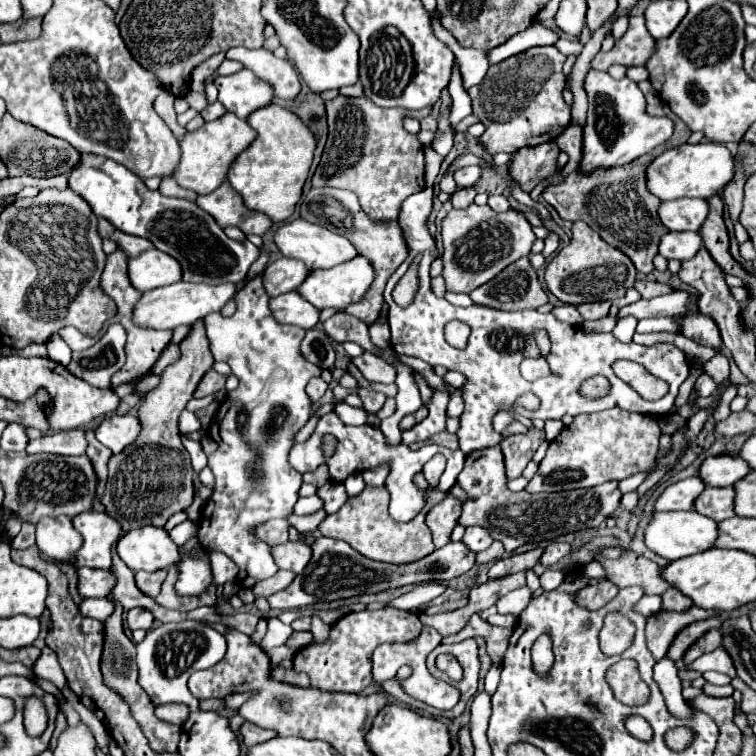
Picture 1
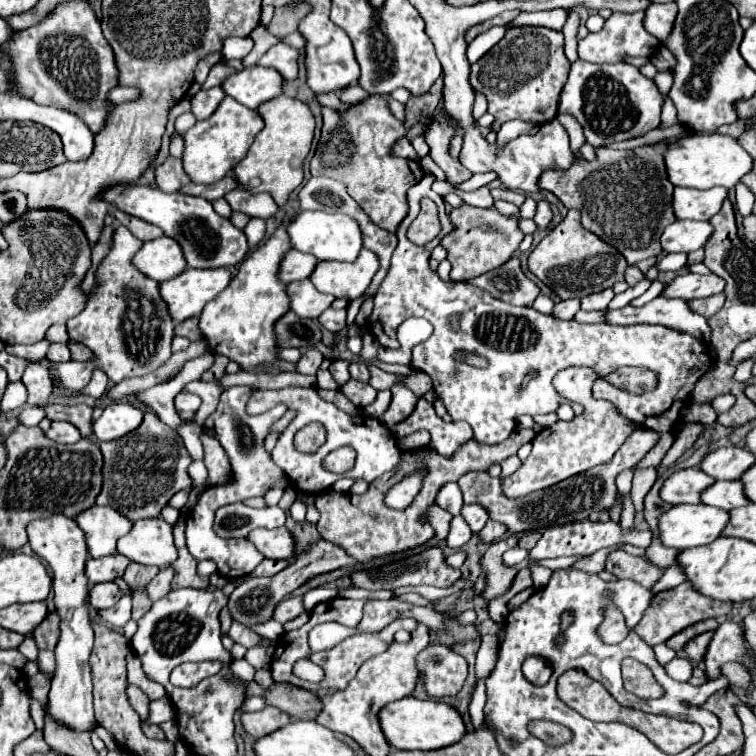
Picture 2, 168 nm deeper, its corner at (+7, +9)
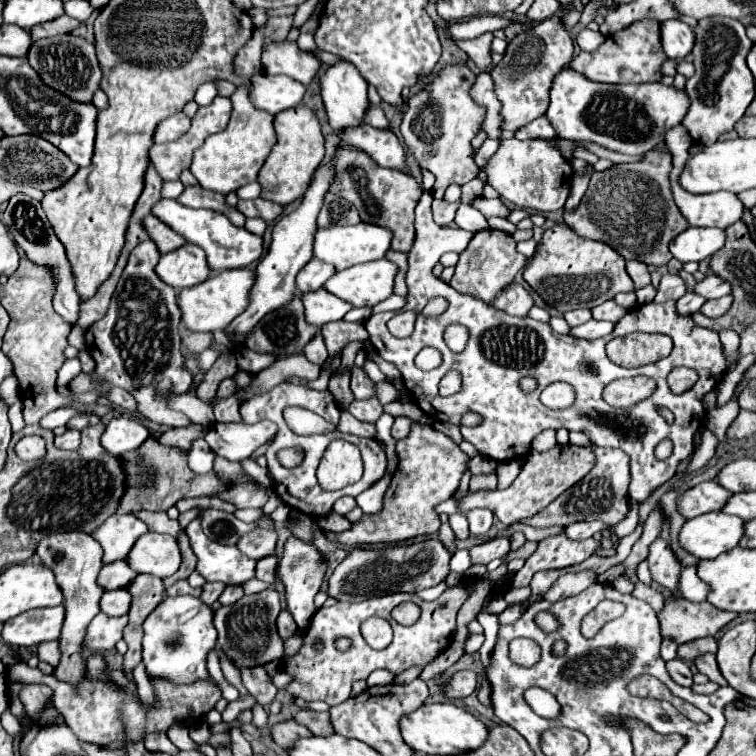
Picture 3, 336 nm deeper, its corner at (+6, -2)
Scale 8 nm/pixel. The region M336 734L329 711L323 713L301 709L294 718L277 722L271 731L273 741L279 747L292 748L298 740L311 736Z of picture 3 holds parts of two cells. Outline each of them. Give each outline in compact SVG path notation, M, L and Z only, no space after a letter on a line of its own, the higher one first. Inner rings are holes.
M302 708L293 719L303 725L303 727L306 727L307 730L310 730L313 736L329 736L336 734L334 726L331 723L329 711L321 713Z
M286 718L277 722L271 731L271 737L273 741L278 744L279 747L292 748L298 740L311 737L313 733L303 727L300 723L297 723L293 718Z

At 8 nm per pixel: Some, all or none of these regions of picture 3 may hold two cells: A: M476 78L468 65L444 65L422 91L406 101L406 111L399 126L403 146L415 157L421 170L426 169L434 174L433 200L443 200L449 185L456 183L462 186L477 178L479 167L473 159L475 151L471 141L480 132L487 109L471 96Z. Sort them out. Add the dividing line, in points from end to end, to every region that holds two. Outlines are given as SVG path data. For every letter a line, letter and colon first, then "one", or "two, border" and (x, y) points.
A: one

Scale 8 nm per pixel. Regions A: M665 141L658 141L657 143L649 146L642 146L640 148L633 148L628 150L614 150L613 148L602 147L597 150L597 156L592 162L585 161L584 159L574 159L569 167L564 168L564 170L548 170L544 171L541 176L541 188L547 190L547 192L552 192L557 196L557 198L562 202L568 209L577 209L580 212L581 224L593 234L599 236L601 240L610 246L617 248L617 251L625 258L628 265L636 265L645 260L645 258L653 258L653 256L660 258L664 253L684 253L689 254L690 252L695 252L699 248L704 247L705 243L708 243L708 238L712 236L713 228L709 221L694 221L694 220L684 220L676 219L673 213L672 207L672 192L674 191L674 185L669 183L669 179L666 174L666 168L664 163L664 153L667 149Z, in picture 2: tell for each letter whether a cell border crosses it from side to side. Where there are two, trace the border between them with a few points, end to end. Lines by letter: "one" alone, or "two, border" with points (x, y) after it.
A: two, border (676, 219), (660, 234), (659, 244), (663, 253)

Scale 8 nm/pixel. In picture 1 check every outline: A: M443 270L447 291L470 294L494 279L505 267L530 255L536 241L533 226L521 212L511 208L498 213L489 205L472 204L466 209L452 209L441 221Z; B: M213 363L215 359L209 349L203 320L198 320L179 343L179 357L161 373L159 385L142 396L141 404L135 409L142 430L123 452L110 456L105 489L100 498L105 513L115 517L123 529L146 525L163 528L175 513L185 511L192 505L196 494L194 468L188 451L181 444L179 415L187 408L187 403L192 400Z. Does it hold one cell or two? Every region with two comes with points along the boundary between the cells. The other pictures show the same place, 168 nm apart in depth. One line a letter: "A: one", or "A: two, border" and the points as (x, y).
A: one
B: one

